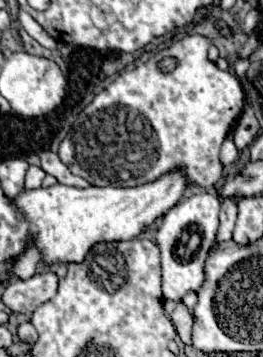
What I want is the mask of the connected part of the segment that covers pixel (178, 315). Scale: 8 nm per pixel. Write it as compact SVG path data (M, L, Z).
M178 302L176 307L171 318L176 330L192 330L194 321L185 305Z

